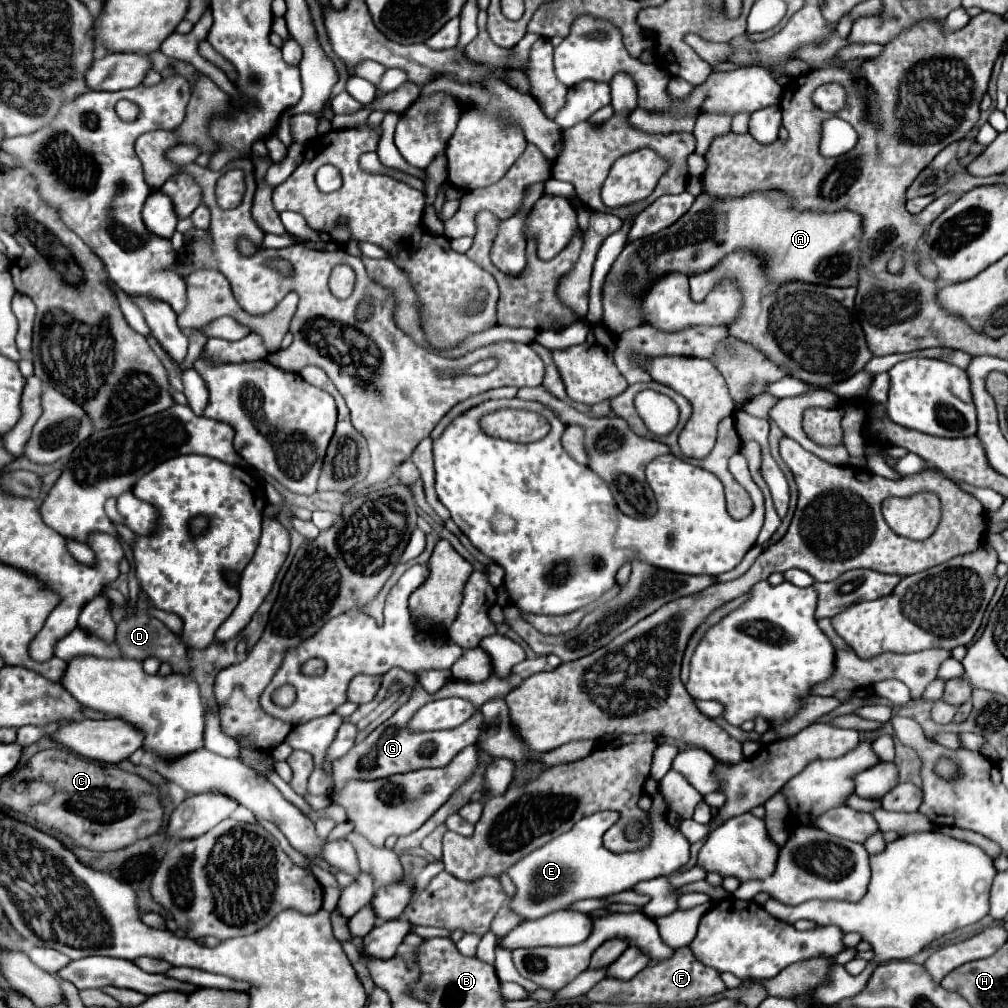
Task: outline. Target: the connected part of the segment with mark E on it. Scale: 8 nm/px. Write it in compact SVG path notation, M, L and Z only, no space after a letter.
M658 789L652 795L650 807L650 821L654 825L652 839L644 849L626 853L610 853L602 845L602 835L610 829L610 825L620 819L618 811L600 811L584 817L568 833L558 835L556 839L532 851L508 869L508 875L518 889L514 899L510 901L510 907L524 919L538 919L558 909L564 909L574 901L628 891L640 881L680 871L690 859L690 843L676 827L666 821L666 811L666 799Z

